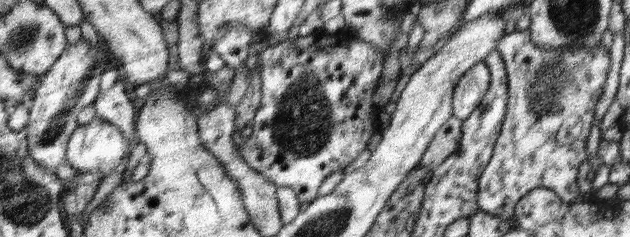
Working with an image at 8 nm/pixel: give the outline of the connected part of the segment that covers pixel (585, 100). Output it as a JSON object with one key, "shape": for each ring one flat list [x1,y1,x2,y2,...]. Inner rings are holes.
{"shape":[[529,29,514,30,503,35,496,49,501,53,508,76,508,104,493,155,478,180,477,205,482,213,509,221,518,200,535,188,548,186,561,200,568,203,578,198,581,192,577,185,577,172,579,166,589,159,587,138,594,121,595,107,601,99,609,75,611,59,610,51,601,44,592,49,567,47,553,50,537,46,531,40]]}

